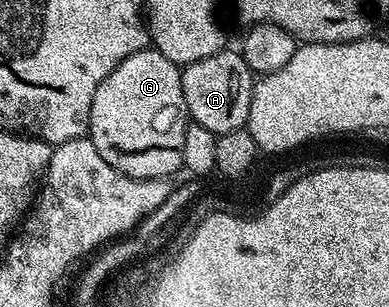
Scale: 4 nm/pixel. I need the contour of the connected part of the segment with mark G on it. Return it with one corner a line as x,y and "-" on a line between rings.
147,46
142,51
124,58
120,66
108,74
96,86
96,94
92,98
88,139
100,150
100,158
108,162
116,170
128,174
137,180
152,178
170,178
173,172
183,167
185,158
184,134
188,123
188,113
182,89
182,68
174,64
164,54

